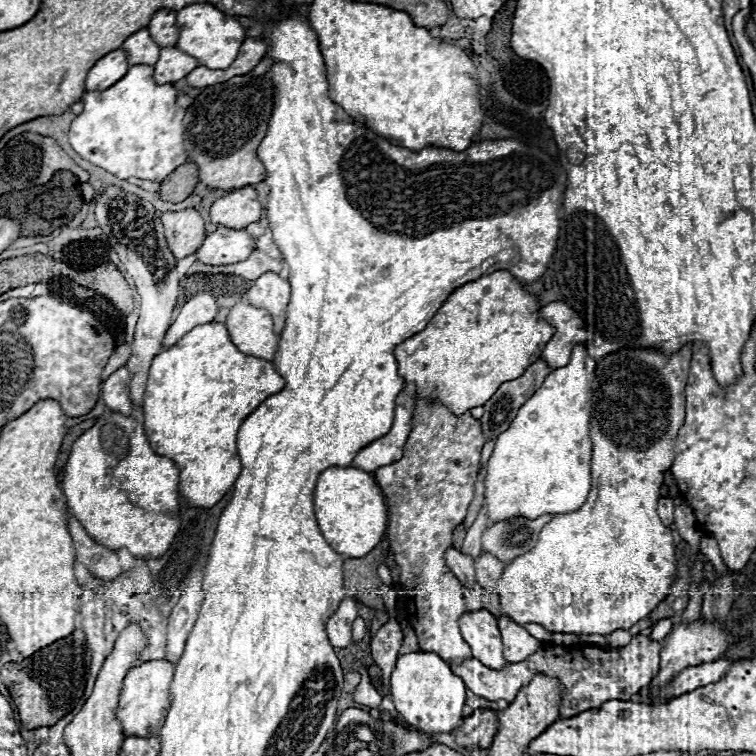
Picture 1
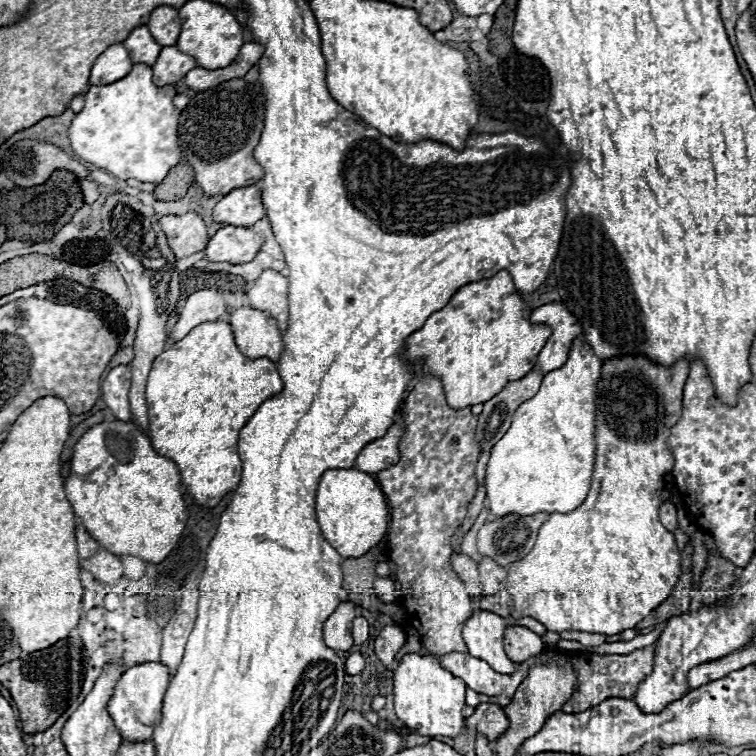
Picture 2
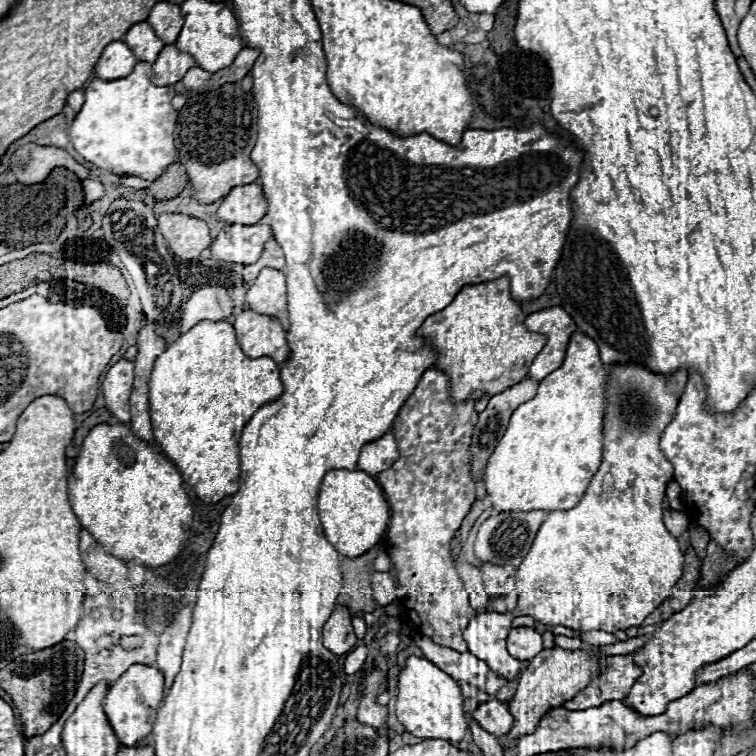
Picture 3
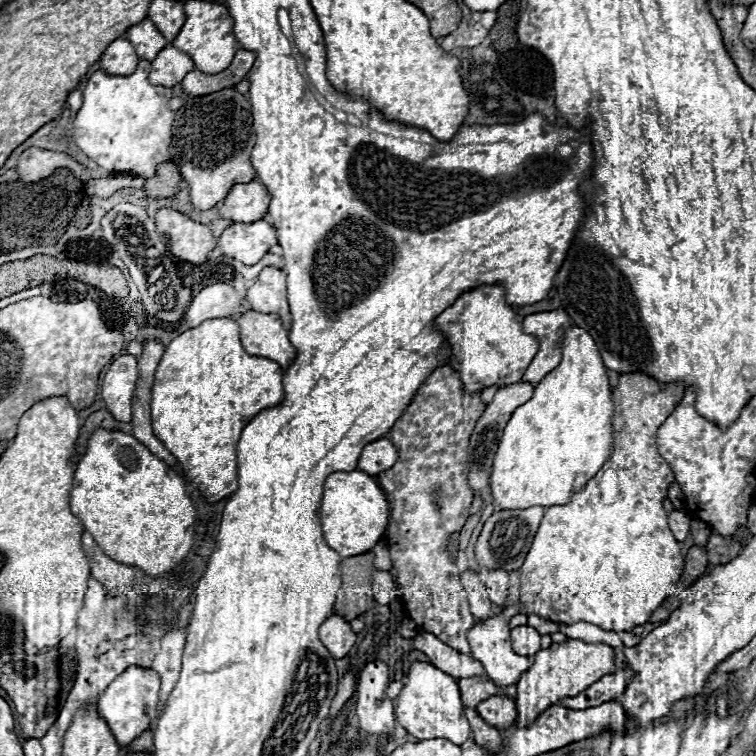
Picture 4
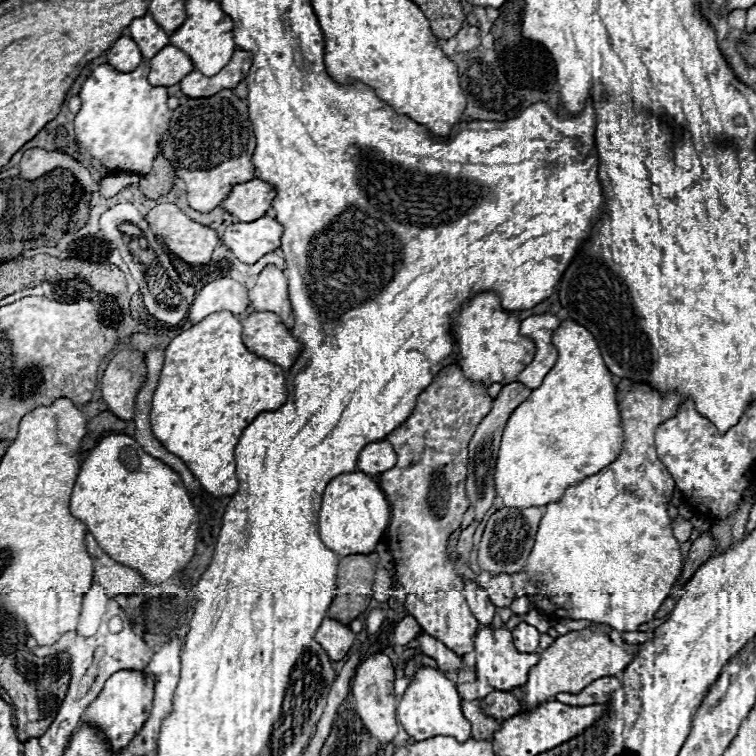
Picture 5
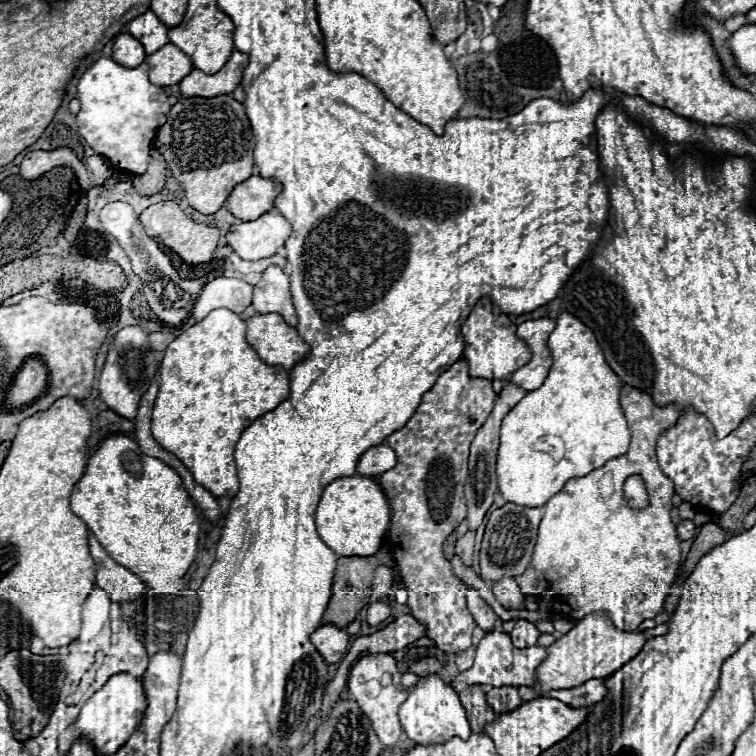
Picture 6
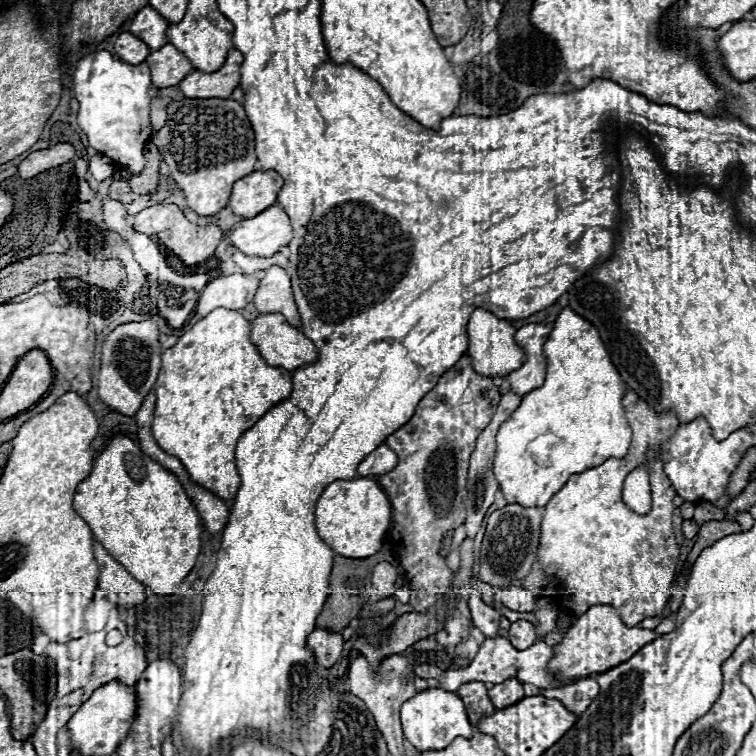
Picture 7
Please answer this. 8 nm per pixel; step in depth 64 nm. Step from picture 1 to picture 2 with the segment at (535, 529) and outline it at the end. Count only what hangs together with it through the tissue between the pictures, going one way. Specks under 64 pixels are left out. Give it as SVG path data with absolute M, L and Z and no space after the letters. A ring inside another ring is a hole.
M548 512L534 516L508 514L494 522L486 522L478 532L478 550L482 556L490 556L494 562L508 566L532 550L538 528L548 518Z

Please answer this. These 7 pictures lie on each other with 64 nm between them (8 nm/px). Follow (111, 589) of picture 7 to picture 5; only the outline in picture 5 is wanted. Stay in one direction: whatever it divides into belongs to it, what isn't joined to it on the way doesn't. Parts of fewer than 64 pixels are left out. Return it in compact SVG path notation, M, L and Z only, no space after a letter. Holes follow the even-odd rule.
M86 534L86 550L94 562L94 582L108 594L128 594L142 586L142 576L128 566L122 566L114 562L110 556L102 552L102 548L96 544L92 534Z

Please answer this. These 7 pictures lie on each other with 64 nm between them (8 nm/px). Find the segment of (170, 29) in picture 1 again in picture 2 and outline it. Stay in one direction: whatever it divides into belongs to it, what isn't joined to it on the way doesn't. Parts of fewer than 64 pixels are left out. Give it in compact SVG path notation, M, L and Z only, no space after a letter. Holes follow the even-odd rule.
M158 6L152 14L150 20L146 24L154 36L156 42L160 42L162 46L174 46L178 40L178 32L180 32L180 20L178 20L178 10L170 8L170 6Z

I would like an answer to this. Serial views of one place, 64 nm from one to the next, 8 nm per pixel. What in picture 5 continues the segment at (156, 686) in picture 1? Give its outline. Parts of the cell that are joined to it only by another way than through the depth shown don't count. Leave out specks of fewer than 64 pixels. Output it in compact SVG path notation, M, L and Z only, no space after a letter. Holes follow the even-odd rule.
M122 670L122 672L116 672L106 682L100 696L82 714L80 722L88 722L104 730L106 738L110 740L112 750L120 750L126 744L130 744L130 740L138 734L138 730L148 720L152 702L154 702L154 680L148 674L138 672L138 670Z

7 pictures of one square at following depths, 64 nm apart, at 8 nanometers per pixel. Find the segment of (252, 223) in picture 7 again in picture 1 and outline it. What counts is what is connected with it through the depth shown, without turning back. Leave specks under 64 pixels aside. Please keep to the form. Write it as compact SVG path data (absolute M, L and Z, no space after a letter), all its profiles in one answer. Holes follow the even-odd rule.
M218 228L208 234L202 246L194 252L196 260L208 266L226 266L246 260L254 252L254 238L244 230Z

